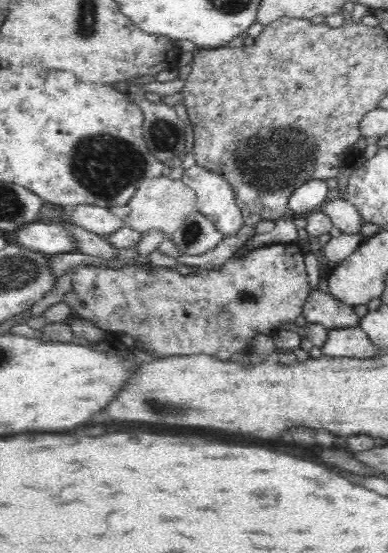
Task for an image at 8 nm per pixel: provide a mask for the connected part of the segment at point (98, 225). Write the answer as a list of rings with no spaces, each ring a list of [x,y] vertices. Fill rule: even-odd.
[[[89,204],[72,207],[66,218],[66,221],[70,221],[88,232],[106,237],[123,227],[121,218],[115,216],[109,208]]]

